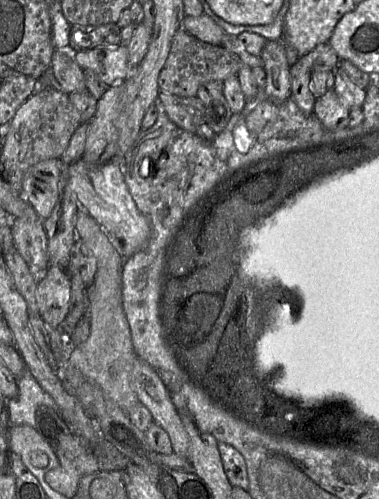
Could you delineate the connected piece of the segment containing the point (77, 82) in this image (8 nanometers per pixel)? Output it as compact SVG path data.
M56 50L52 56L51 65L55 80L65 93L87 91L84 71L68 52Z

